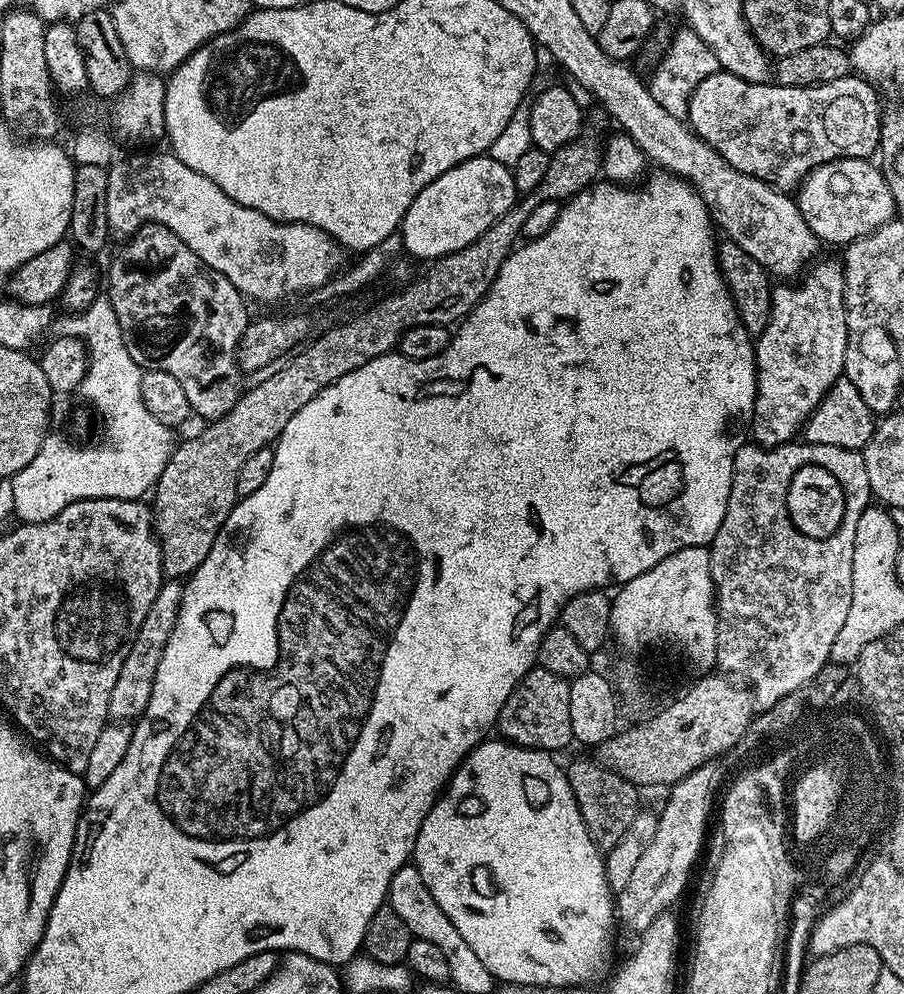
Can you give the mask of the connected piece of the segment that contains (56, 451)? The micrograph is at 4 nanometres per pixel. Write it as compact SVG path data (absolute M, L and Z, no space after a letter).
M56 430L49 431L48 437L42 442L42 450L34 454L33 460L16 475L11 477L12 493L14 494L14 516L17 521L33 524L42 520L52 520L66 506L79 500L93 499L92 484L116 484L114 495L117 500L137 500L145 493L141 488L136 488L136 480L130 480L130 472L124 472L124 456L118 456L110 451L83 451L82 446L75 439L67 435L59 436Z

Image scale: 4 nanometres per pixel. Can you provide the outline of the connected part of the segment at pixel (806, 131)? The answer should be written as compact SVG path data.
M721 70L706 77L688 97L686 120L692 131L704 143L713 147L734 170L741 171L742 174L768 178L775 168L782 167L787 160L792 160L795 156L807 157L812 152L808 140L824 136L820 128L824 128L824 120L828 120L830 109L833 108L836 96L840 96L840 92L844 92L844 79L816 83L812 87L791 88L775 82L751 83Z

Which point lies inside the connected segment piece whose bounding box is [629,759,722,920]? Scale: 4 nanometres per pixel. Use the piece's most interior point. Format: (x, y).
(662, 875)

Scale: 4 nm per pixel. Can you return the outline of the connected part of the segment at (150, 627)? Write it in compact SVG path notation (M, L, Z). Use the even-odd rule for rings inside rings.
M172 578L161 584L158 598L154 598L154 606L146 610L146 618L142 618L142 626L128 647L122 670L118 670L118 682L114 682L114 690L110 694L108 715L111 719L135 721L146 710L154 678L158 674L158 662L162 662L162 650L166 650L168 633L172 632L176 625L178 602L183 600L186 591L185 585L180 583L179 579Z

